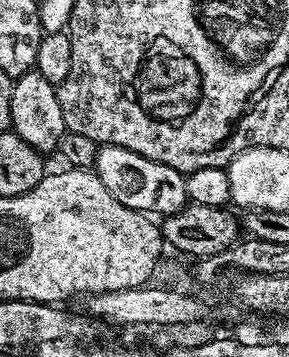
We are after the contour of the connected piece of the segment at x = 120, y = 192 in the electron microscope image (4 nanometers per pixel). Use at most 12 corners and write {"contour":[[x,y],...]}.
{"contour":[[98,146],[92,169],[120,204],[150,216],[188,205],[186,175]]}

